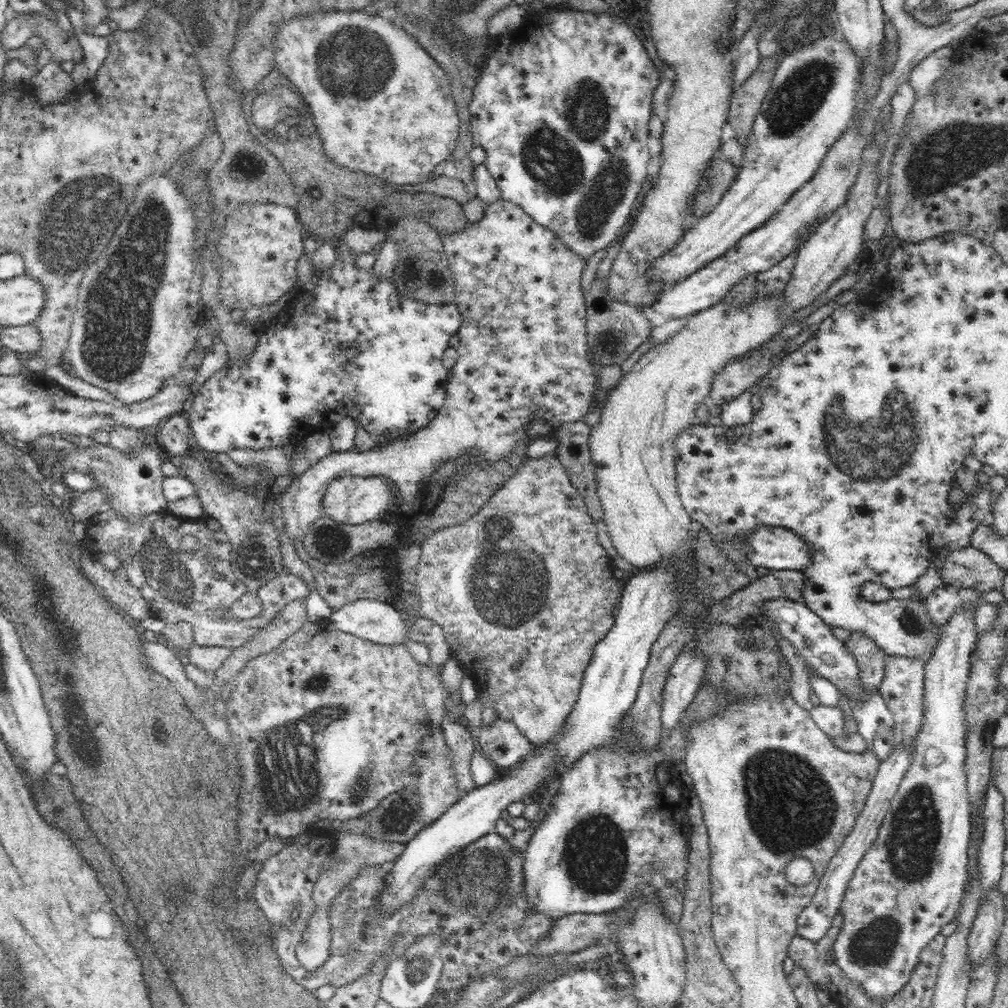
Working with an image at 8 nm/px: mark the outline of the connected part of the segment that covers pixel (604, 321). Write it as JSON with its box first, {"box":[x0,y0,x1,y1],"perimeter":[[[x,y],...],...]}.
{"box":[586,276,652,368],"perimeter":[[[610,276],[594,278],[592,288],[586,292],[586,308],[588,308],[586,332],[590,346],[588,356],[592,358],[594,364],[600,364],[602,368],[612,364],[622,364],[652,334],[652,326],[640,306],[624,306],[622,302],[614,300],[614,296],[610,296],[608,278]]]}

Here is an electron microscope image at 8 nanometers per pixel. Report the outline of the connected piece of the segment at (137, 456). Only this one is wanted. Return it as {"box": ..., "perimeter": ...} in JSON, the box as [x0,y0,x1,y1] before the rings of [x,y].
{"box":[60,444,168,518],"perimeter":[[[94,444],[88,448],[82,448],[82,454],[62,454],[60,462],[60,472],[90,472],[92,480],[98,480],[100,488],[108,490],[108,508],[114,512],[122,514],[124,518],[142,518],[148,514],[156,514],[164,508],[168,508],[168,500],[164,496],[164,480],[166,476],[162,474],[160,466],[166,460],[164,450],[158,446],[154,450],[146,448],[140,452],[140,446],[128,452],[120,452],[112,446],[102,446]]]}

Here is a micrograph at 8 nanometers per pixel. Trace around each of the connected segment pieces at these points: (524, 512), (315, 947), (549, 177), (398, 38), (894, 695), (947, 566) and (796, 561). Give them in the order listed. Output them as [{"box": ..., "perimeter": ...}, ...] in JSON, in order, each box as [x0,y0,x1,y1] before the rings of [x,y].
[{"box":[418,456,622,746],"perimeter":[[[544,456],[544,458],[530,458],[526,466],[520,466],[514,476],[498,490],[494,496],[482,506],[478,514],[474,514],[470,520],[442,528],[428,536],[422,544],[422,556],[418,564],[418,592],[420,592],[420,616],[422,618],[432,618],[436,620],[446,636],[456,638],[456,648],[460,656],[460,664],[464,666],[466,674],[474,674],[480,682],[480,692],[486,690],[492,694],[492,700],[496,702],[496,718],[502,720],[512,720],[522,736],[532,746],[544,746],[546,742],[552,742],[556,734],[560,734],[564,728],[564,722],[570,718],[578,698],[580,698],[580,688],[584,682],[586,668],[594,656],[594,648],[606,638],[606,634],[612,630],[616,622],[616,612],[618,604],[622,600],[622,582],[614,578],[614,566],[606,550],[598,544],[596,540],[596,522],[592,520],[584,496],[578,492],[578,488],[570,482],[564,464],[554,456]]]},{"box":[296,830,406,972],"perimeter":[[[338,830],[334,832],[334,844],[336,844],[336,854],[338,860],[320,874],[314,892],[312,892],[312,900],[314,900],[314,912],[310,918],[310,924],[306,926],[304,938],[296,948],[296,958],[302,964],[302,970],[306,972],[322,972],[326,970],[328,962],[330,962],[330,948],[332,948],[332,906],[334,900],[338,898],[338,894],[342,892],[342,886],[348,884],[364,864],[368,866],[384,866],[386,862],[394,862],[398,860],[398,856],[402,856],[402,852],[406,850],[406,846],[402,846],[402,842],[390,842],[390,840],[378,840],[366,832],[354,832],[354,830]]]},{"box":[470,12,662,260],"perimeter":[[[532,12],[526,14],[524,22],[502,36],[490,38],[488,42],[488,58],[482,66],[478,84],[474,86],[474,98],[470,102],[470,122],[472,122],[472,132],[474,132],[474,144],[482,146],[486,150],[486,168],[498,182],[498,190],[504,200],[514,202],[518,208],[522,208],[536,224],[552,230],[562,242],[578,256],[584,256],[590,260],[596,252],[604,250],[608,244],[616,242],[624,230],[624,224],[628,222],[632,214],[634,202],[640,198],[640,192],[644,184],[648,182],[648,120],[652,112],[652,98],[656,86],[662,82],[658,66],[648,58],[646,48],[638,40],[632,28],[620,22],[620,18],[610,16],[610,14],[590,14],[590,12],[556,12],[556,14],[542,14],[542,12]]]},{"box":[274,8,460,186],"perimeter":[[[314,8],[310,14],[304,16],[294,16],[288,22],[280,24],[276,34],[274,34],[274,68],[280,70],[306,98],[310,110],[314,112],[314,122],[316,130],[320,134],[324,152],[328,158],[334,158],[342,168],[354,170],[354,172],[364,172],[366,176],[380,178],[388,184],[402,186],[402,184],[422,184],[426,180],[434,178],[434,170],[440,162],[448,162],[456,150],[456,140],[460,136],[460,118],[456,110],[456,100],[452,96],[452,86],[450,86],[450,76],[446,74],[444,68],[430,56],[430,52],[422,46],[422,42],[406,32],[398,22],[394,20],[384,20],[382,16],[368,14],[366,10],[330,10],[326,12],[324,8]]]},{"box":[880,656,924,748],"perimeter":[[[886,656],[886,676],[880,686],[880,694],[894,716],[896,722],[896,748],[898,744],[910,744],[916,740],[922,726],[922,700],[924,700],[924,662],[918,658],[902,658],[902,656]]]},{"box":[942,548,1002,592],"perimeter":[[[958,548],[946,556],[942,562],[942,578],[944,584],[956,588],[978,588],[982,592],[990,592],[994,588],[1002,588],[1002,568],[992,562],[992,558],[974,548]]]},{"box":[746,526,814,570],"perimeter":[[[776,526],[756,528],[746,540],[746,546],[750,564],[754,564],[756,568],[766,566],[768,570],[804,570],[814,560],[812,546],[806,544],[806,540],[796,532],[792,532],[790,528],[776,528]]]}]

